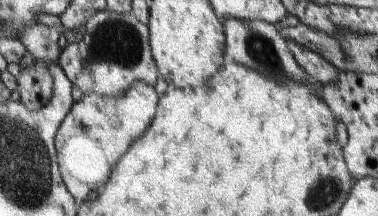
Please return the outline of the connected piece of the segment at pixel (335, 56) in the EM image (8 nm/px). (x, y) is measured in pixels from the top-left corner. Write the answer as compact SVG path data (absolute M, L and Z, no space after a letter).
M301 22L296 26L280 28L280 31L285 39L294 40L300 46L305 46L307 50L318 54L332 64L337 71L342 71L344 68L344 54L340 46L337 46L336 38L327 36L324 32L306 28Z

